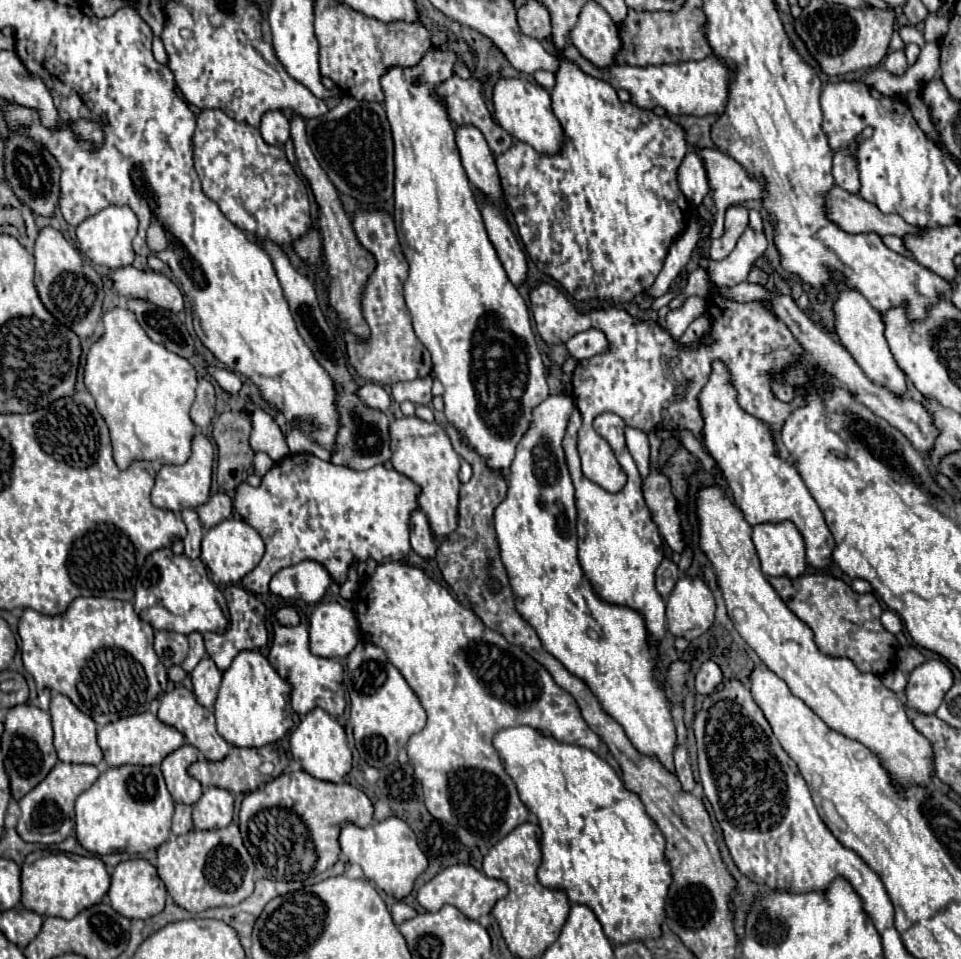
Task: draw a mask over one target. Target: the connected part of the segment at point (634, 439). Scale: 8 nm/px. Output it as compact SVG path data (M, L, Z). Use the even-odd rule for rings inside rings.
M627 428L625 438L627 438L627 448L629 448L629 452L635 458L635 464L639 468L639 474L643 478L647 478L649 476L649 440L647 440L647 434L637 430L637 428Z

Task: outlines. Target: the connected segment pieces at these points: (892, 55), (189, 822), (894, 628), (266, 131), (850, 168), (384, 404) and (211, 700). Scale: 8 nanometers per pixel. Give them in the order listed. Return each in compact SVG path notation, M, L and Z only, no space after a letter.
M893 50L893 52L889 52L887 58L885 58L885 70L889 70L891 74L901 76L901 74L905 74L907 66L909 66L909 64L907 64L907 60L905 60L905 52L903 52L903 50Z
M177 804L175 816L173 816L173 834L187 834L193 830L193 818L191 818L193 806Z
M885 610L885 612L883 612L881 622L883 622L883 626L885 626L891 634L897 634L897 632L903 630L903 626L901 626L901 618L899 618L895 612L891 612L891 610Z
M269 110L261 118L261 136L273 146L283 146L289 140L289 118L281 110Z
M839 150L833 156L833 178L835 184L847 190L849 194L859 194L859 174L847 150Z
M367 382L367 384L359 386L357 396L359 396L369 408L377 408L377 410L381 410L381 412L389 410L391 398L389 398L389 394L383 390L383 386L379 386L379 384Z
M205 656L191 672L191 680L193 680L193 692L195 692L197 700L205 708L211 708L215 704L215 698L219 692L221 670L215 666L215 662L209 656Z

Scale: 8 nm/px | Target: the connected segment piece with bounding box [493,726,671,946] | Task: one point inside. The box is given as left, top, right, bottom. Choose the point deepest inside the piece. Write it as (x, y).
(598, 844)

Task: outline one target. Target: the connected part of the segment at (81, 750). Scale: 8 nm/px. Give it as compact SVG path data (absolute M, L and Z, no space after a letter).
M55 694L51 698L51 718L53 718L53 732L55 732L55 750L59 760L71 764L93 764L99 766L103 762L103 750L97 746L95 736L95 722L91 716L83 714L67 696Z

